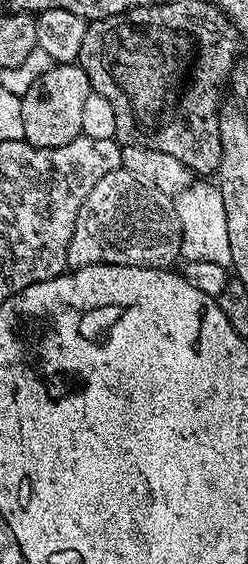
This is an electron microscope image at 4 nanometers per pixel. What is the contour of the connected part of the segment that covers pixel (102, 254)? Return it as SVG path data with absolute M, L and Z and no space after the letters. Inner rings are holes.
M116 170L105 174L79 207L67 247L67 268L74 270L90 264L164 268L173 256L180 255L182 242L172 197L137 182L133 174Z

